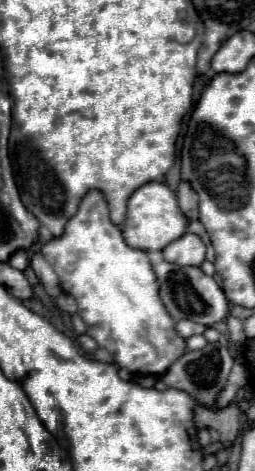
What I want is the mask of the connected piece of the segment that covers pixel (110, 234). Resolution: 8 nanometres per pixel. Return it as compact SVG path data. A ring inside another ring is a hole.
M100 190L86 192L78 206L78 212L66 222L64 234L46 242L42 246L42 254L56 270L56 274L60 274L62 290L76 298L78 314L86 322L88 336L92 336L98 346L106 348L118 366L126 368L132 374L158 376L164 374L166 368L170 368L170 364L174 364L174 360L186 352L186 340L176 334L174 322L158 296L158 282L150 266L148 252L130 248L124 242L120 226L116 226L108 216L108 202Z

